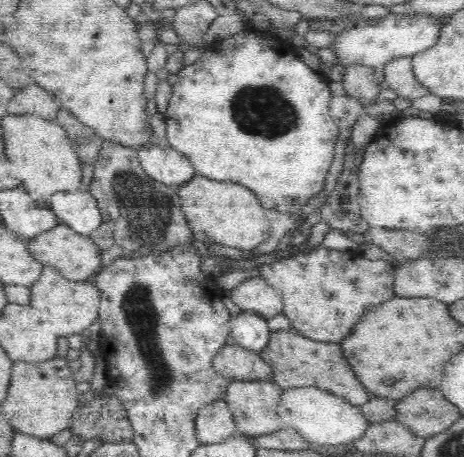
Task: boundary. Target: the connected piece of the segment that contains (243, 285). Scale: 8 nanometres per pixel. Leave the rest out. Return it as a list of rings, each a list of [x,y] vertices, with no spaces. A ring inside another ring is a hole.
[[[261,276],[245,279],[228,294],[243,312],[260,314],[267,321],[283,312],[281,294]]]

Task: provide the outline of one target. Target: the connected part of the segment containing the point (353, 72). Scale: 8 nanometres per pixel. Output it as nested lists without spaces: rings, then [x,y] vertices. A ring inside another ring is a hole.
[[[348,64],[345,66],[345,74],[339,80],[347,95],[358,99],[363,106],[379,99],[379,83],[374,77],[374,68]]]

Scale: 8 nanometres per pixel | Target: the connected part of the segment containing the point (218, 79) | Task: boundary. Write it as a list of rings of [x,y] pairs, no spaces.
[[[241,32],[235,36],[219,39],[206,47],[201,57],[192,63],[192,66],[184,66],[180,70],[178,84],[174,84],[171,94],[170,106],[167,106],[164,119],[166,122],[166,140],[168,144],[183,152],[195,168],[196,175],[205,176],[208,179],[220,182],[240,182],[254,192],[261,205],[265,209],[274,209],[278,212],[300,213],[308,199],[318,194],[324,188],[324,181],[332,158],[334,158],[334,144],[339,138],[339,124],[330,114],[330,99],[333,95],[329,88],[329,79],[325,78],[317,70],[312,70],[304,64],[304,61],[296,54],[289,43],[275,37],[273,33],[263,32],[261,34]]]

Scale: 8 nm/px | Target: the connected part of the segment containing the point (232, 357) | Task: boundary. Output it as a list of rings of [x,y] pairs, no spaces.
[[[225,344],[212,359],[217,372],[230,381],[272,381],[272,369],[253,350]]]

